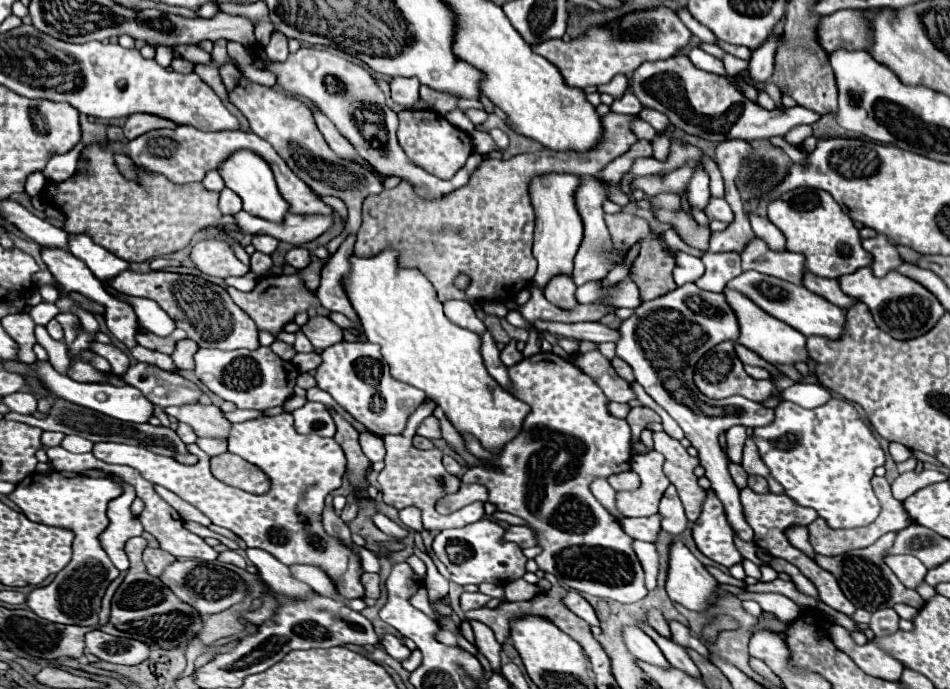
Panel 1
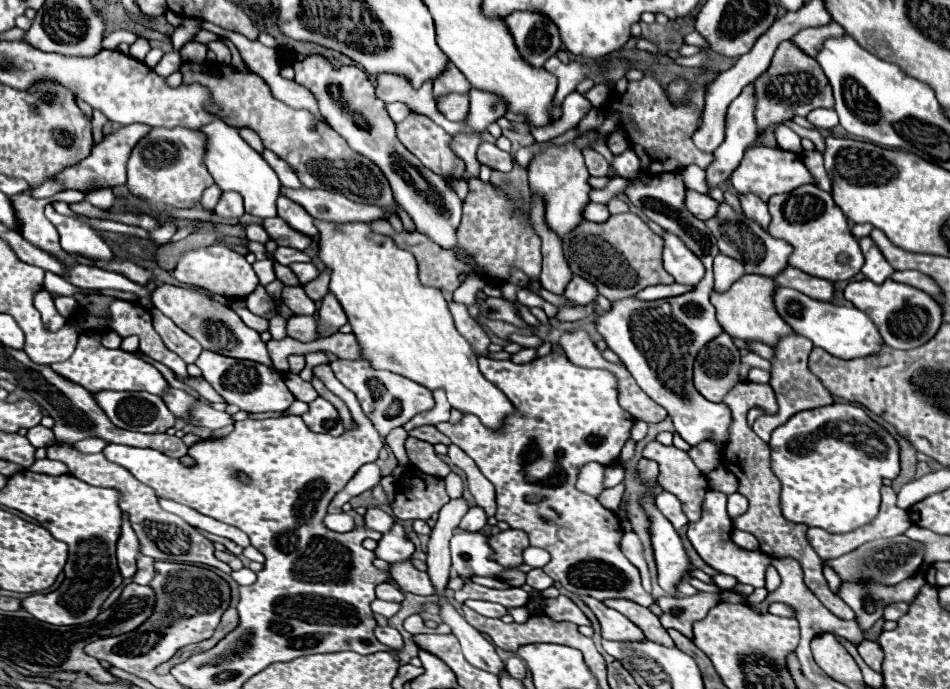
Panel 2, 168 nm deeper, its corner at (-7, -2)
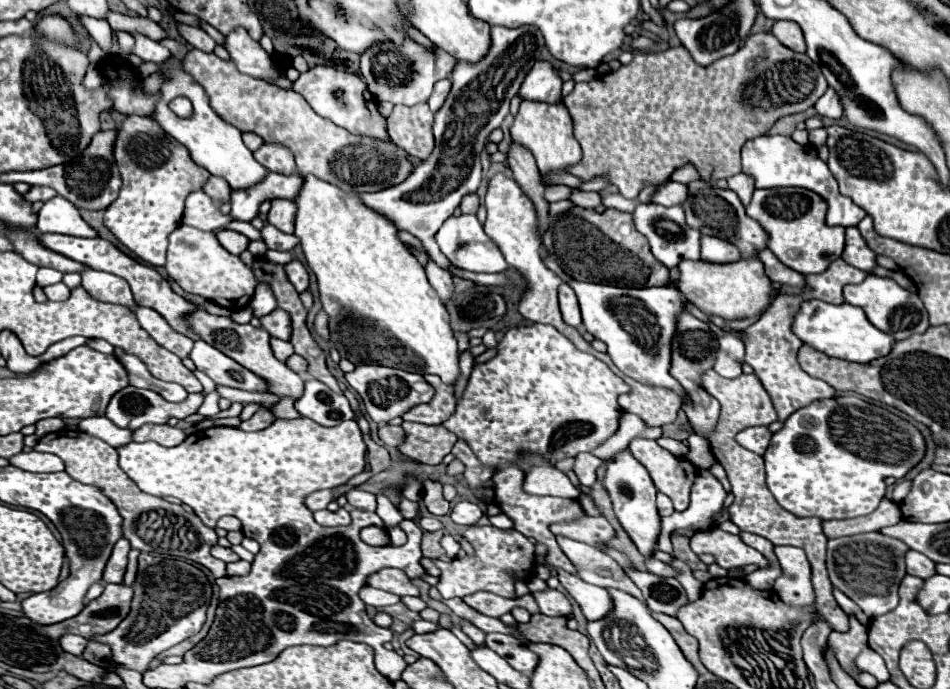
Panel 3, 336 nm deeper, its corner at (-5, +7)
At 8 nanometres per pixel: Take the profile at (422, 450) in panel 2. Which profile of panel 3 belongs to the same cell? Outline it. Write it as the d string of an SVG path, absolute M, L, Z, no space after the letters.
M384 425L378 429L378 437L384 445L390 445L390 447L396 447L398 443L404 441L404 433L402 433L402 427L392 427L392 425Z

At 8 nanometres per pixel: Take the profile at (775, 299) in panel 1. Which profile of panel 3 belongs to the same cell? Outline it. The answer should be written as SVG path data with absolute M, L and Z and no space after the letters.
M818 299L804 301L800 311L796 313L792 331L810 347L816 351L826 353L828 357L838 357L844 361L856 361L856 363L870 363L878 357L884 357L892 351L894 337L876 329L864 315L860 307L854 307L850 303L842 305L830 305Z

